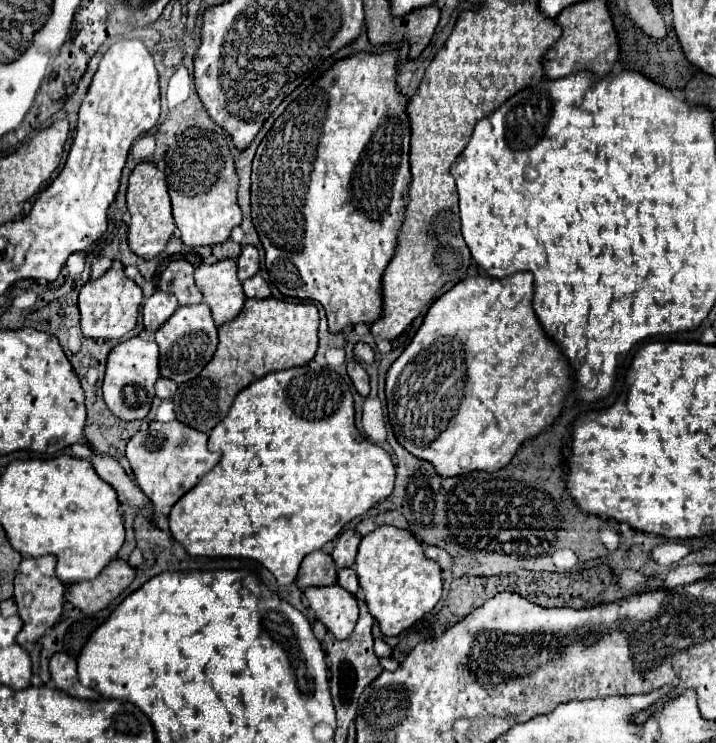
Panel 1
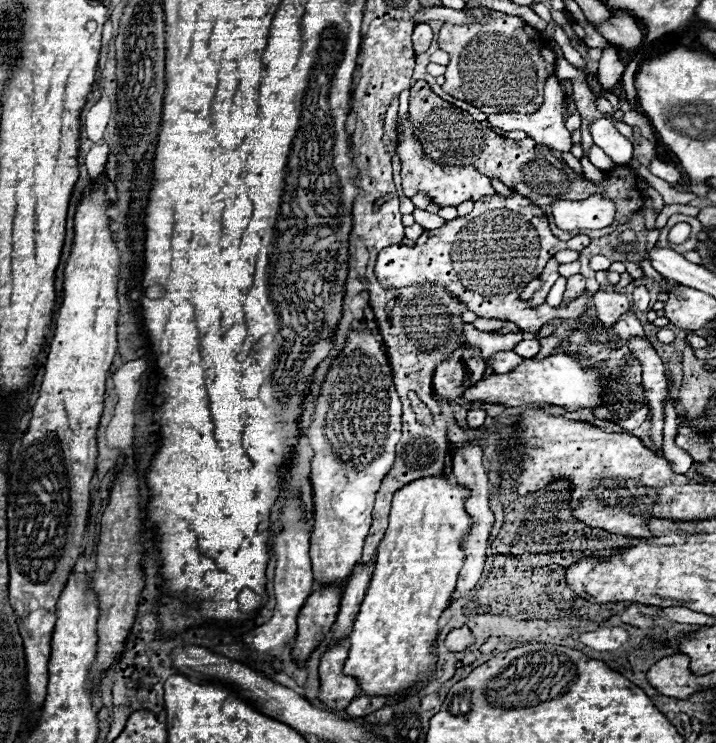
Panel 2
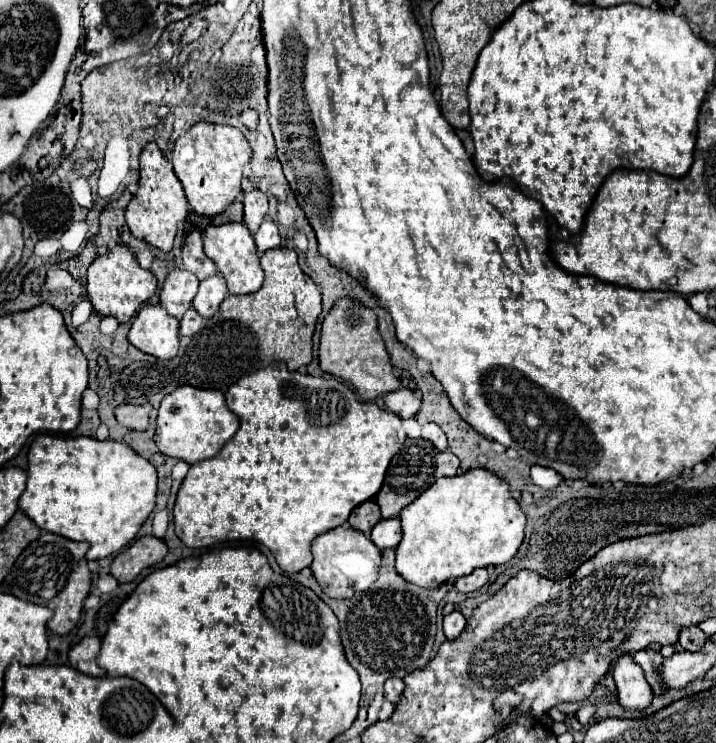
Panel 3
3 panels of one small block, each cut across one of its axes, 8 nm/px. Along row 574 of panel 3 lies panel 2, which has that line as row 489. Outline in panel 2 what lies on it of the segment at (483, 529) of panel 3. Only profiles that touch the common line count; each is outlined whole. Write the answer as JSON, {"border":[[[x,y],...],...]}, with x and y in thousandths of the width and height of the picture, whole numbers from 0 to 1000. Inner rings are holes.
{"border":[[[626,638],[612,643],[595,641],[567,651],[553,662],[545,686],[545,708],[528,735],[522,773],[517,791],[508,802],[503,824],[494,837],[494,851],[489,853],[486,888],[480,894],[480,907],[500,915],[503,934],[508,937],[542,937],[550,942],[581,934],[592,926],[609,904],[609,859],[612,834],[626,816],[634,797],[640,770],[648,759],[648,743],[642,738],[645,721],[656,713],[656,697],[648,689],[648,673],[654,659],[631,651]]]}

